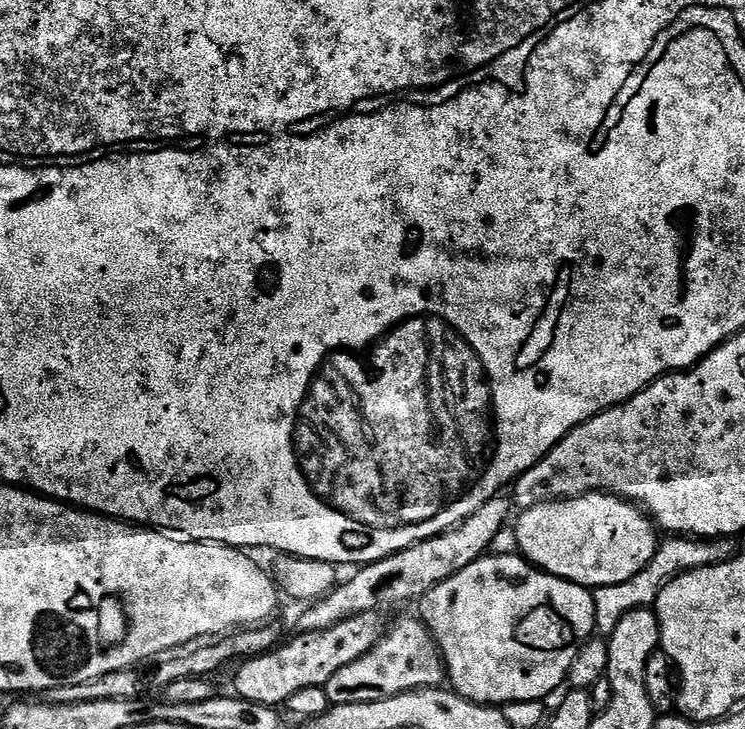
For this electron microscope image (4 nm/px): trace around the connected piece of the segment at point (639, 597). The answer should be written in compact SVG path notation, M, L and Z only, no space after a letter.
M668 538L657 548L654 558L630 582L622 582L618 586L602 586L592 592L593 602L596 603L596 629L601 637L607 638L614 634L614 626L620 619L635 608L652 608L658 594L670 581L676 579L682 572L692 572L696 568L706 568L711 564L721 564L729 559L729 541L706 540L703 538Z

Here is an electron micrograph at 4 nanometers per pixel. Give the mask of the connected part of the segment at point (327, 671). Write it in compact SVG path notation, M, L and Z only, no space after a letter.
M376 612L351 616L348 620L338 622L338 626L330 626L330 630L305 632L297 635L297 640L290 641L288 645L285 643L273 651L265 652L263 656L245 659L236 672L235 695L250 702L284 706L291 696L307 688L319 689L330 678L334 678L338 670L350 666L380 643L386 632L386 624L378 617Z

